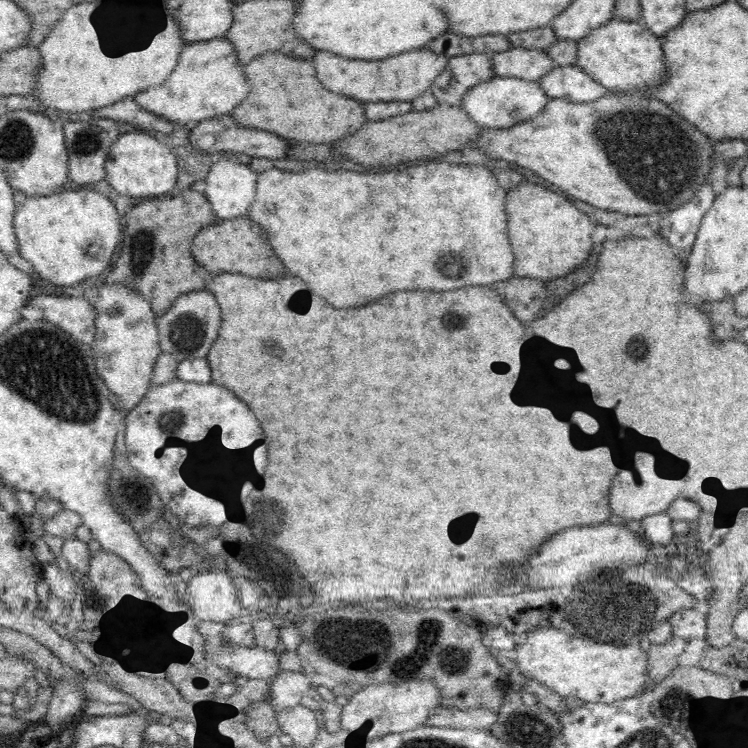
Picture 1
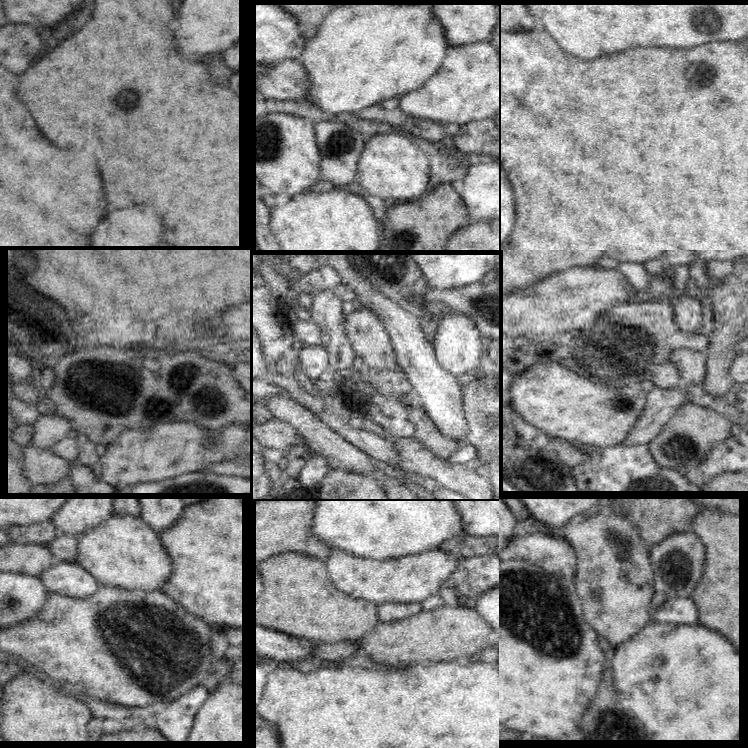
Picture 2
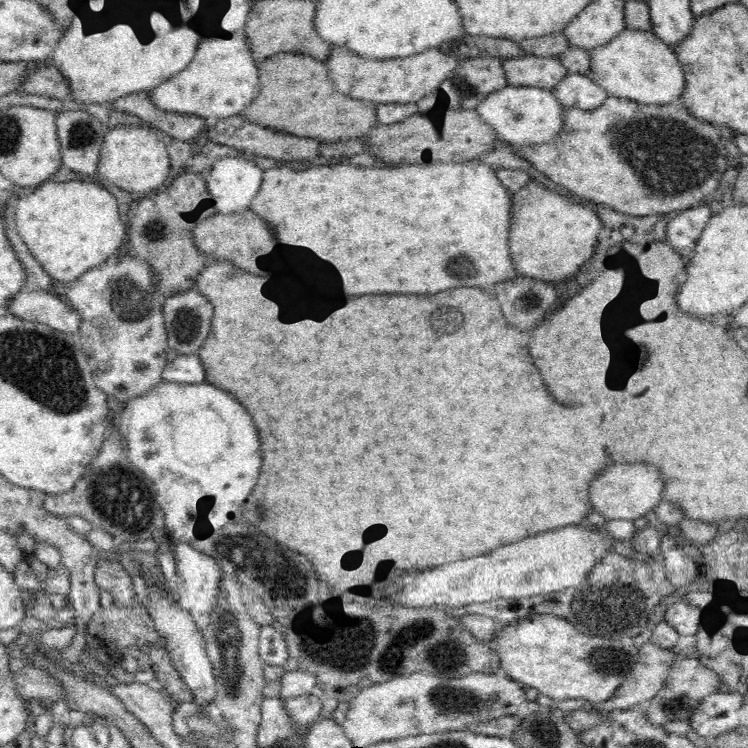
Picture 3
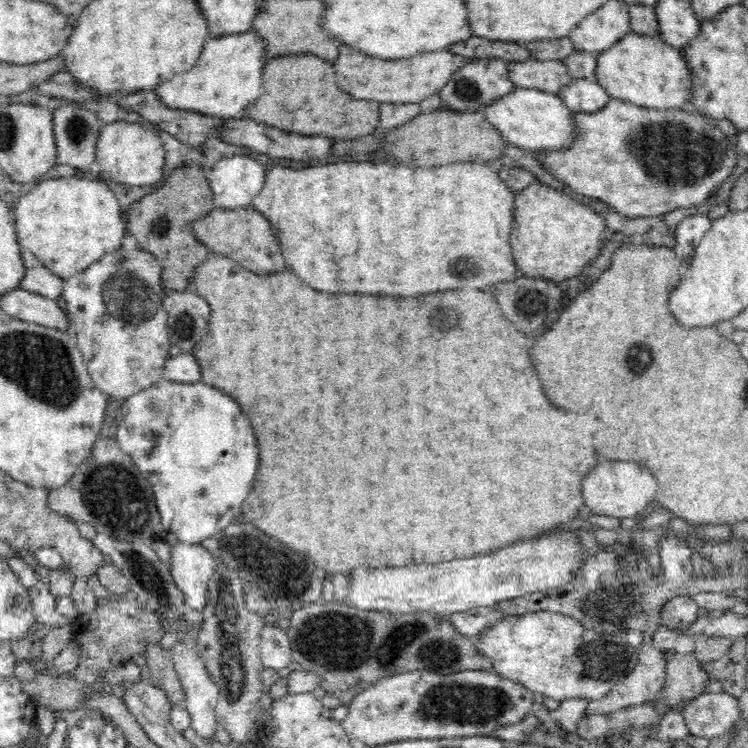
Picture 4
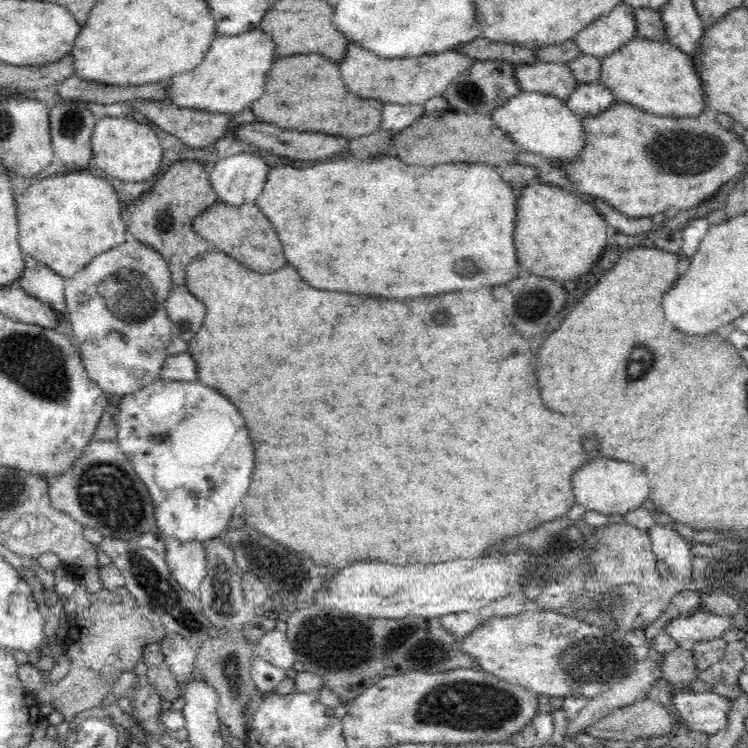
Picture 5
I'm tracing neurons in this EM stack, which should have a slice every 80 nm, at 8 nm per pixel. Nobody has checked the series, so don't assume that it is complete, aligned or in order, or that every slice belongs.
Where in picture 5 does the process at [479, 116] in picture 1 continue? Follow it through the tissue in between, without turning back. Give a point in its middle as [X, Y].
[539, 123]

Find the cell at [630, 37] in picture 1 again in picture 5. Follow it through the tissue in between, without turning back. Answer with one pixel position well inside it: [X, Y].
[653, 74]

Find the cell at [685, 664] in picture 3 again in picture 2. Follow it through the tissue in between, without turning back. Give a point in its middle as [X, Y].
[687, 442]

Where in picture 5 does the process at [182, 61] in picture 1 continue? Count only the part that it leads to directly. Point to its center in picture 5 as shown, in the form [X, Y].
[232, 78]

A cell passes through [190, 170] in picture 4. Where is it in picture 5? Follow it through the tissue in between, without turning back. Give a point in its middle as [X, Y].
[163, 219]

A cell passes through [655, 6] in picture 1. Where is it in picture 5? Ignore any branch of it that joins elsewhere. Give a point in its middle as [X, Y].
[683, 27]

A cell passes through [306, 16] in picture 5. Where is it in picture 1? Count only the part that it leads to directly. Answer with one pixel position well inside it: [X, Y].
[257, 26]

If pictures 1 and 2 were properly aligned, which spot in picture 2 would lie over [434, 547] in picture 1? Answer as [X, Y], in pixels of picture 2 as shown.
[192, 291]

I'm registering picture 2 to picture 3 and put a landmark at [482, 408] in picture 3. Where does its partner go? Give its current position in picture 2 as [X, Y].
[733, 163]

